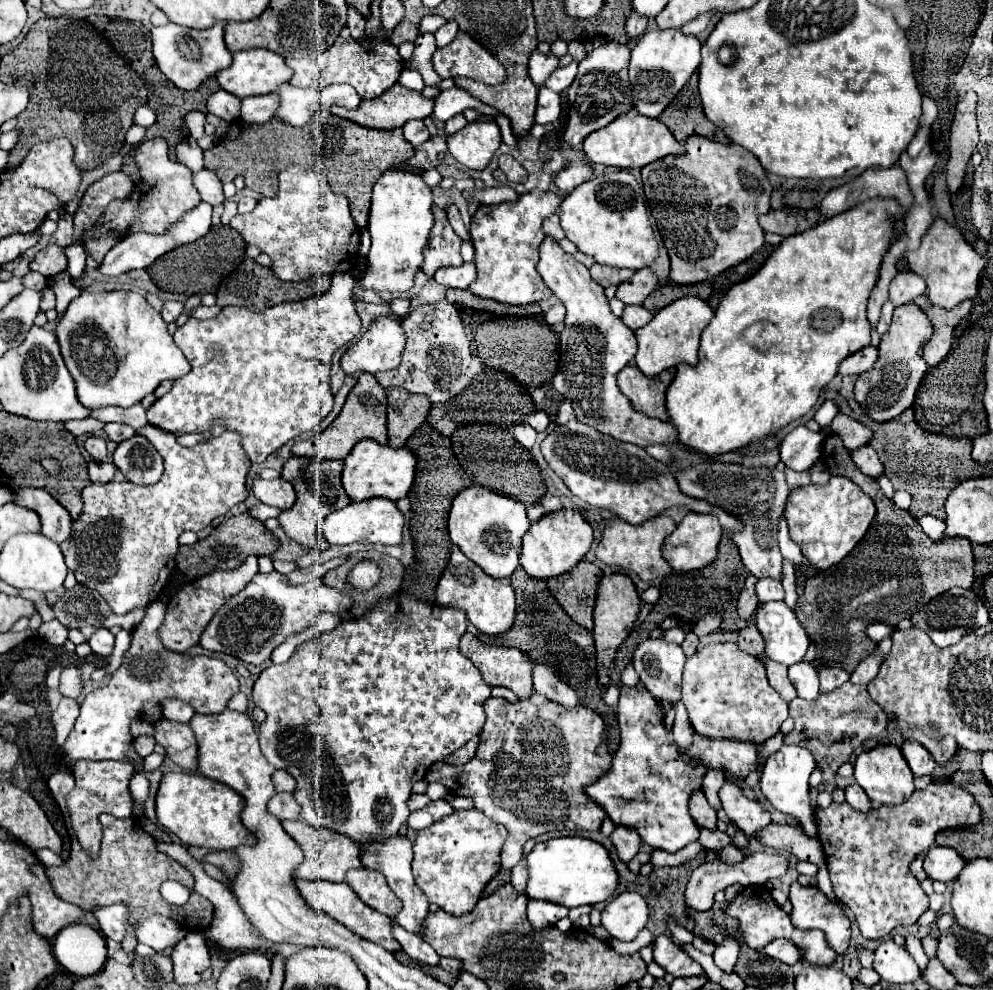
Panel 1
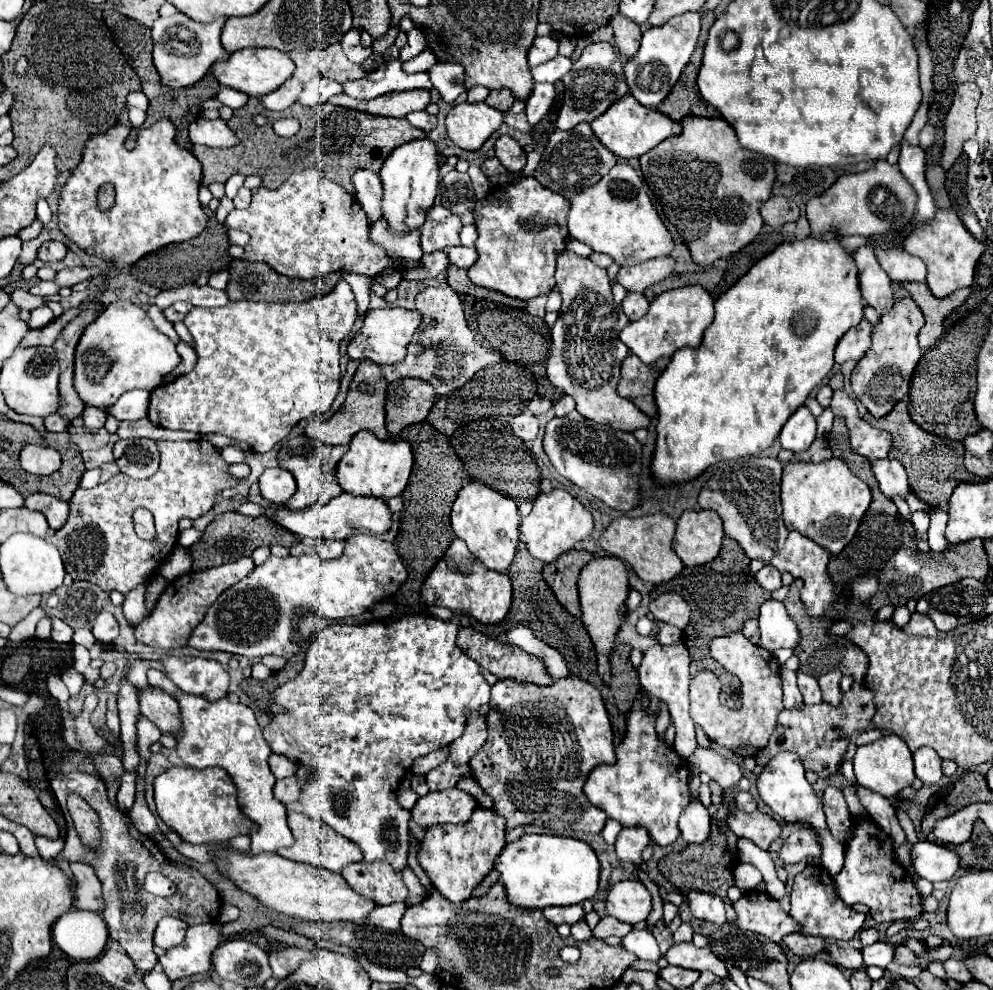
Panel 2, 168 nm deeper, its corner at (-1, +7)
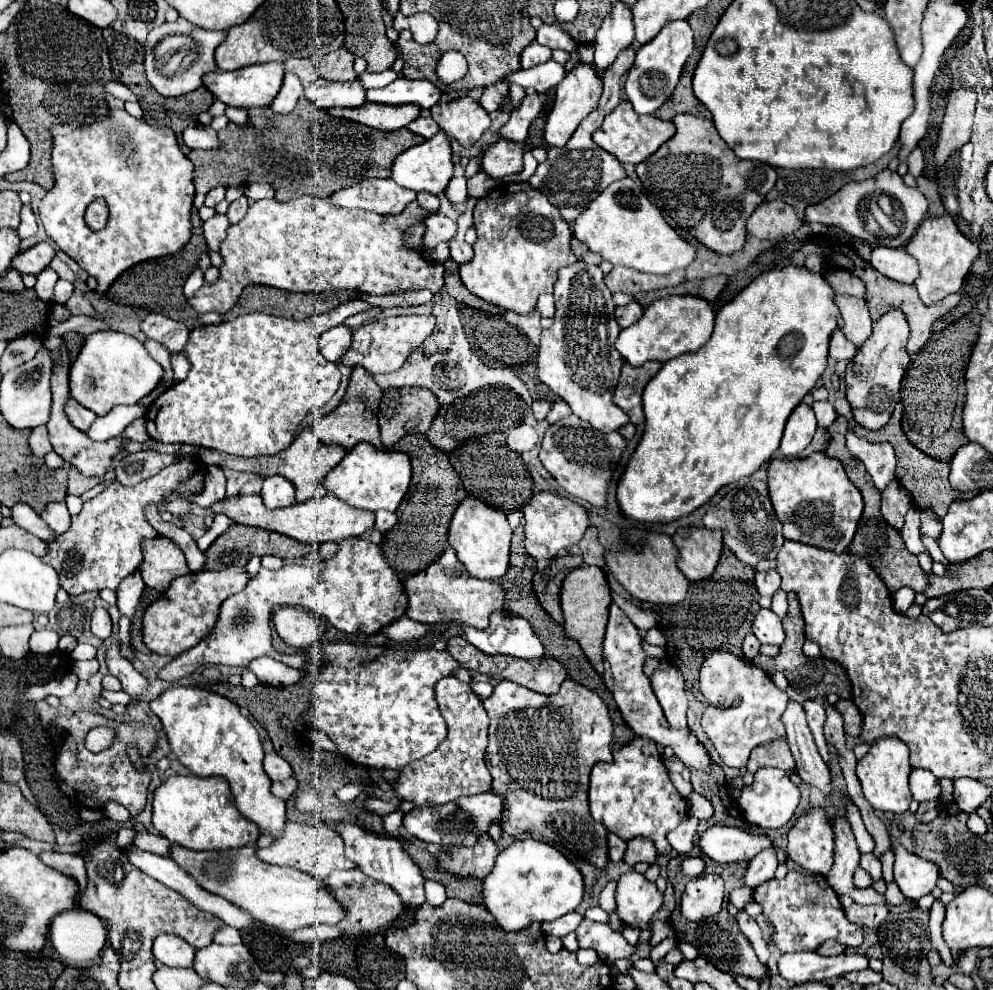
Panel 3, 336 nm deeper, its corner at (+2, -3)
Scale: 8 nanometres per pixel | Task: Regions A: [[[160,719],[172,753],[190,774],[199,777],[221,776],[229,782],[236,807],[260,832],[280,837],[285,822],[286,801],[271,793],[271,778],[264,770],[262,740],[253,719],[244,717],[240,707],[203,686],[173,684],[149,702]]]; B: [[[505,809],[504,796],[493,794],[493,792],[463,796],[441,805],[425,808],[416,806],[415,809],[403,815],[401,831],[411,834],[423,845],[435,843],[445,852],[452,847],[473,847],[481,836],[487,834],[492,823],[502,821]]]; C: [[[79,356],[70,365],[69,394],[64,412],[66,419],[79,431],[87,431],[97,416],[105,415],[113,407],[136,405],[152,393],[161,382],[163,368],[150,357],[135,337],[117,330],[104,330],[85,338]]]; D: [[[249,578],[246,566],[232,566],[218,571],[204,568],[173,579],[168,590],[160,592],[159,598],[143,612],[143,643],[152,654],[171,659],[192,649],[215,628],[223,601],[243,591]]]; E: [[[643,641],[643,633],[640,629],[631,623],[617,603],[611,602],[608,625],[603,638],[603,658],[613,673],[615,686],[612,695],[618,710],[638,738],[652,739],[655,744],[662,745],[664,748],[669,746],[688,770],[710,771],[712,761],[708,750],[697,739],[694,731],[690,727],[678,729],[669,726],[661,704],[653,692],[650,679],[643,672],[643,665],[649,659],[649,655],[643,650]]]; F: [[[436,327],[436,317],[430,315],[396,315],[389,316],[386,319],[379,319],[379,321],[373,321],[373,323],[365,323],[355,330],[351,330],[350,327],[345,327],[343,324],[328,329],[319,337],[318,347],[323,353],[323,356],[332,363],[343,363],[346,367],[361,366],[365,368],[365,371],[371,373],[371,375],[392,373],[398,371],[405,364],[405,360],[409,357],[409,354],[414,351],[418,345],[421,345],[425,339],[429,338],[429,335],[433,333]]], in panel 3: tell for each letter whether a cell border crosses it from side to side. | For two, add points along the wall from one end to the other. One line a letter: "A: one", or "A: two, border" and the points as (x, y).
A: one
B: one
C: two, border (69, 396), (84, 406), (98, 415)
D: one
E: one
F: two, border (352, 330), (349, 346), (340, 357), (340, 361)

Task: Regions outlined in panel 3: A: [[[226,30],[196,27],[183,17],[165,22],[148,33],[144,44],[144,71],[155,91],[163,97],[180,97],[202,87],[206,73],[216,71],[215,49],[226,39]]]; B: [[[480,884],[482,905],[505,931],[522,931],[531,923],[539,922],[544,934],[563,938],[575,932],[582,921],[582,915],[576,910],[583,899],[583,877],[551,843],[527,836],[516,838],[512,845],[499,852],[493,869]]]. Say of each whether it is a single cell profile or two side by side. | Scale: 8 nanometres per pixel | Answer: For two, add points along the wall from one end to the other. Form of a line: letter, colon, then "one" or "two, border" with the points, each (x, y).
A: one
B: two, border (575, 911), (565, 912), (552, 920), (545, 920), (542, 923)

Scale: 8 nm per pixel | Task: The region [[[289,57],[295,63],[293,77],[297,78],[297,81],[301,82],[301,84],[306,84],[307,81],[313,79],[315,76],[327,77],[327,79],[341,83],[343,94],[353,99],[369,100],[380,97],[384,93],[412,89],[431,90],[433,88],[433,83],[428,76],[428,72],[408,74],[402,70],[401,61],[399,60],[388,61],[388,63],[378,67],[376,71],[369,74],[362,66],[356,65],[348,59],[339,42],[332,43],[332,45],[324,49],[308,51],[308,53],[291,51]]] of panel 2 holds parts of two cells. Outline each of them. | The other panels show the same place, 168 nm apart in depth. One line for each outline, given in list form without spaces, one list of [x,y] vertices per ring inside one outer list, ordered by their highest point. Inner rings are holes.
[[[339,42],[308,53],[291,51],[289,57],[295,63],[293,77],[301,84],[306,84],[315,76],[327,77],[342,84],[370,75],[362,66],[348,59]]]
[[[388,61],[363,79],[345,81],[341,84],[343,94],[353,99],[369,100],[384,93],[412,89],[433,88],[428,72],[408,74],[402,70],[401,61]]]

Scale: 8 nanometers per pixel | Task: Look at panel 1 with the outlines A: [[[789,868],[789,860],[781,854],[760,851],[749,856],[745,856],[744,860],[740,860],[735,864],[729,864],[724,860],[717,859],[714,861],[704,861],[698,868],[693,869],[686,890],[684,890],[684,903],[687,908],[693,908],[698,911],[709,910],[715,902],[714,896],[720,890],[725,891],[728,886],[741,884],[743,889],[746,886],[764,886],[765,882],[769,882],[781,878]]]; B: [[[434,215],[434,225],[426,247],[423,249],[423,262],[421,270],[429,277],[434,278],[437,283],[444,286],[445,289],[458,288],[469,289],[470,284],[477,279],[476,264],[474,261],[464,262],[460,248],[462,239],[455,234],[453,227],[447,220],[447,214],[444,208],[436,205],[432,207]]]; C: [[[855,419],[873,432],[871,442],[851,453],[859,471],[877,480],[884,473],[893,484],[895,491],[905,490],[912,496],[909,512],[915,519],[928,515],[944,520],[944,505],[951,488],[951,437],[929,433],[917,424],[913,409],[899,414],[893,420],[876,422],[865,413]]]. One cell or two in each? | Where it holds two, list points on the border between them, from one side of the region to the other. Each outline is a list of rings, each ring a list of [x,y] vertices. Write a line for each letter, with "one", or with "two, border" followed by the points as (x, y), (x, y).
A: one
B: two, border (464, 263), (455, 266), (442, 266), (432, 277)
C: two, border (867, 445), (874, 449), (884, 467), (884, 472)

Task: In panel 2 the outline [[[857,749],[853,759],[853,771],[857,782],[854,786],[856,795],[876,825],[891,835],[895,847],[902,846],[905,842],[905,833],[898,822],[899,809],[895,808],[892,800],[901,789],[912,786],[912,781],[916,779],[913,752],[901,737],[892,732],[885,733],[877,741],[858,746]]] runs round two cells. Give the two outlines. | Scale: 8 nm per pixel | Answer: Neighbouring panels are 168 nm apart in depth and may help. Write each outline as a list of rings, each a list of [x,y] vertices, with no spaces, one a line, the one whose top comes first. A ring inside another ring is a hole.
[[[885,733],[883,737],[868,744],[858,746],[853,759],[853,771],[857,784],[879,793],[888,800],[894,800],[901,789],[912,786],[916,779],[913,768],[913,752],[906,742],[895,733]]]
[[[856,784],[855,792],[866,809],[866,813],[873,819],[879,827],[883,828],[891,835],[895,847],[902,846],[905,842],[905,833],[898,822],[897,812],[899,809],[895,808],[894,801],[888,800],[879,793],[875,793],[871,789],[863,787],[863,785]]]

